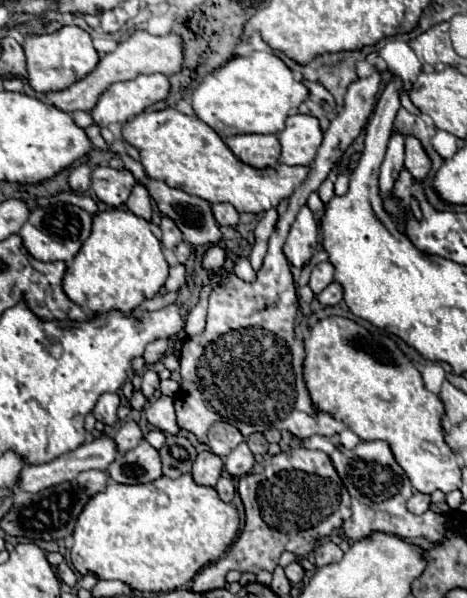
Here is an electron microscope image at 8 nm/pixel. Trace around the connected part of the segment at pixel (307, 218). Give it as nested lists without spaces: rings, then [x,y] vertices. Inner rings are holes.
[[[304,206],[298,212],[296,222],[290,228],[290,234],[284,244],[284,254],[290,264],[294,264],[296,268],[302,268],[304,264],[310,262],[312,254],[316,252],[316,244],[318,244],[316,218],[314,218],[312,210],[308,206]]]

